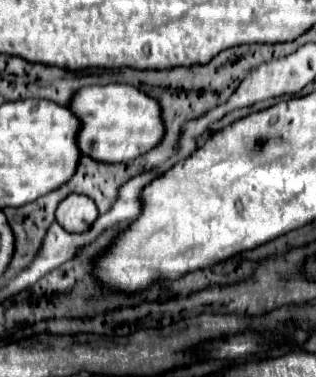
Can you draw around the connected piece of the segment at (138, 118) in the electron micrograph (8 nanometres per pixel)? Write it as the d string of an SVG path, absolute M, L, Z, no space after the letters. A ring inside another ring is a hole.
M125 83L83 87L75 93L75 99L69 103L69 107L81 119L79 149L83 155L89 155L93 159L107 163L131 161L155 149L159 145L159 139L163 139L165 127L159 103L155 103L151 95L145 95L137 87Z

